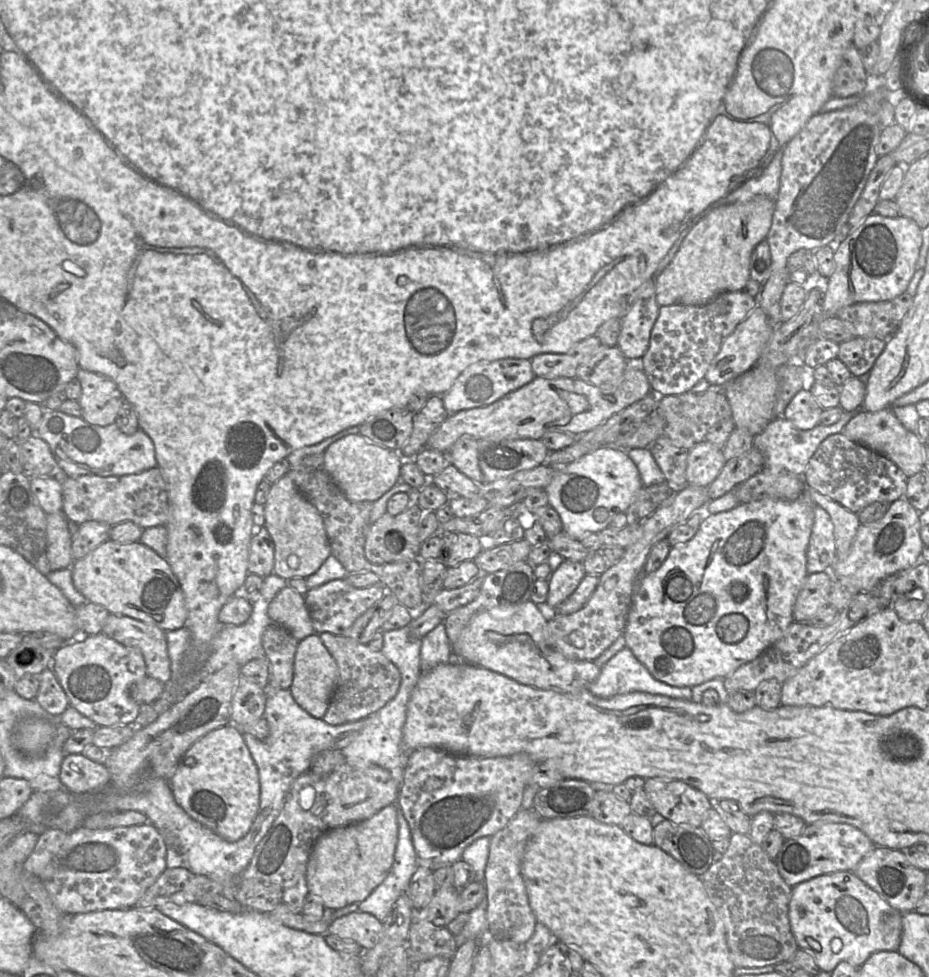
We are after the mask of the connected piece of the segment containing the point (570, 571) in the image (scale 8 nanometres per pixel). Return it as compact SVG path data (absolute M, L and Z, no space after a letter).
M564 559L559 567L548 577L549 592L547 604L556 608L578 587L586 572L582 562Z

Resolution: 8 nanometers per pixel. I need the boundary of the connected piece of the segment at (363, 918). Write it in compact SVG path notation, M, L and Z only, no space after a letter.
M356 911L336 919L327 934L358 943L363 950L374 948L381 940L383 922L369 913Z

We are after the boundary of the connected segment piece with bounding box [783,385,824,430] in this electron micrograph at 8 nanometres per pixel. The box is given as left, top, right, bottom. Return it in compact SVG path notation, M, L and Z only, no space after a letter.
M807 385L792 398L784 410L783 417L791 421L798 429L810 430L820 424L823 410Z

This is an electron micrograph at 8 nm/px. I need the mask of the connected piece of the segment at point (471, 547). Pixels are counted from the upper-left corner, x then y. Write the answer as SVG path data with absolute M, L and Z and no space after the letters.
M451 532L442 533L443 554L439 559L446 567L454 567L465 560L474 560L484 549L482 538L474 535Z

